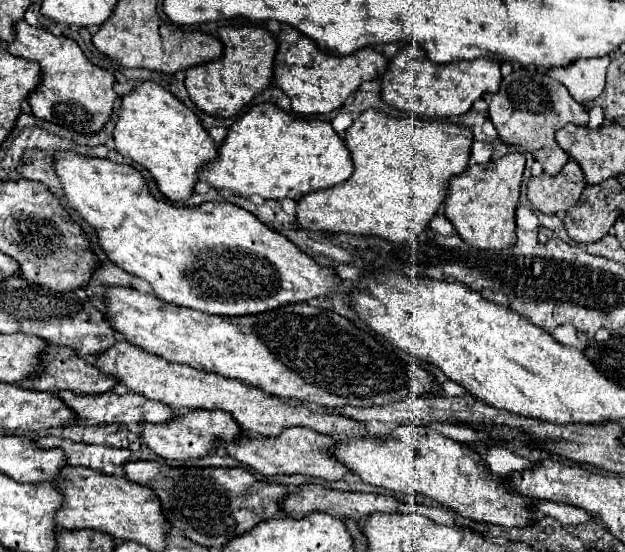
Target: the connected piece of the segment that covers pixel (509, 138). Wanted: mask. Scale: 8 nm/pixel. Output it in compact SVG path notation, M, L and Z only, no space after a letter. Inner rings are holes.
M516 68L502 80L498 92L484 94L482 98L488 102L488 116L498 130L500 140L504 144L522 146L534 156L534 160L542 164L548 176L556 176L568 162L568 154L554 140L556 130L564 128L566 124L588 124L586 108L580 106L558 80L548 78L544 72L538 70Z

